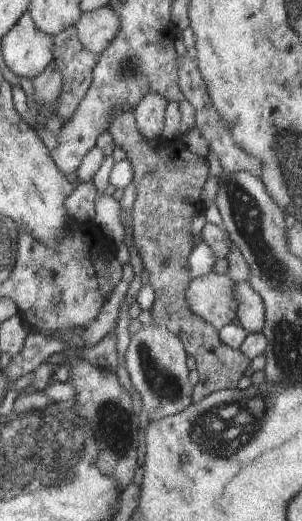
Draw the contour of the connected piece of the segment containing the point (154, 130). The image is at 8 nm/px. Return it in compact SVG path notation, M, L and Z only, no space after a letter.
M149 92L133 106L134 124L146 140L156 140L162 134L168 103L161 94Z

